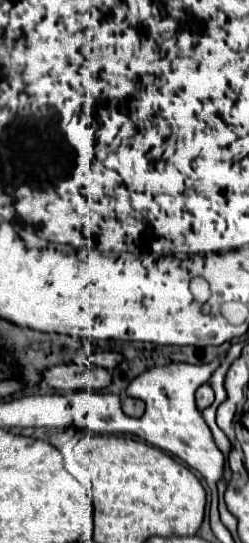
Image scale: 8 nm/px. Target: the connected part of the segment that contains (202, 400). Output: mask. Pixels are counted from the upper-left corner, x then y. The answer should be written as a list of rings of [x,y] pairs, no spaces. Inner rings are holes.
[[[205,383],[205,385],[201,385],[199,389],[197,389],[197,393],[195,393],[195,399],[197,399],[197,407],[203,411],[205,407],[209,407],[211,403],[213,403],[213,389],[211,389],[211,385],[209,383]]]

